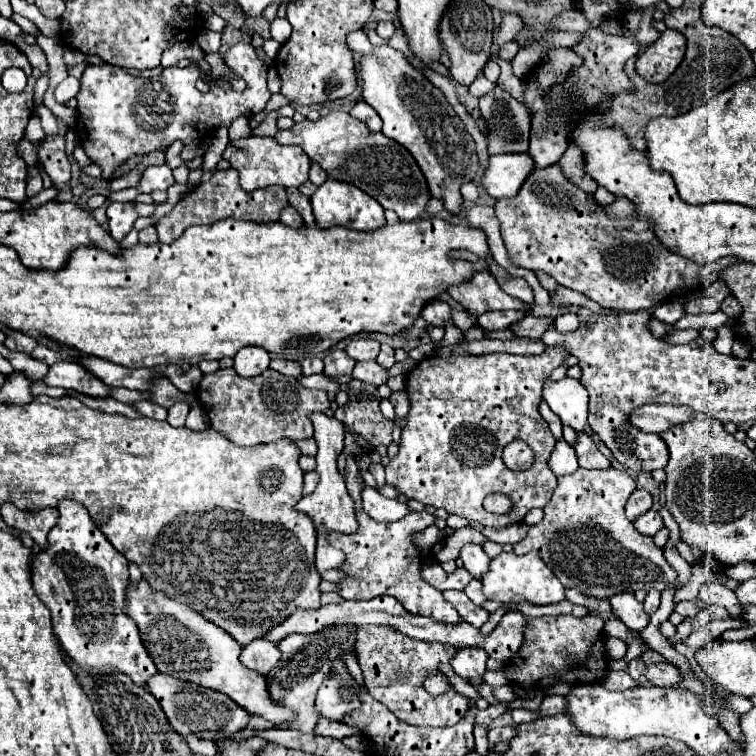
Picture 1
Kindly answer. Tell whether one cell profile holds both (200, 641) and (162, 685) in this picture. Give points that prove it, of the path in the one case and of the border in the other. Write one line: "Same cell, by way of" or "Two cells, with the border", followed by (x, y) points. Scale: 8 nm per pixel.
Two cells, with the border (158, 673), (222, 692), (247, 710)

